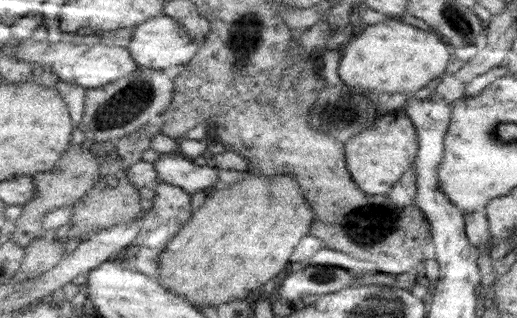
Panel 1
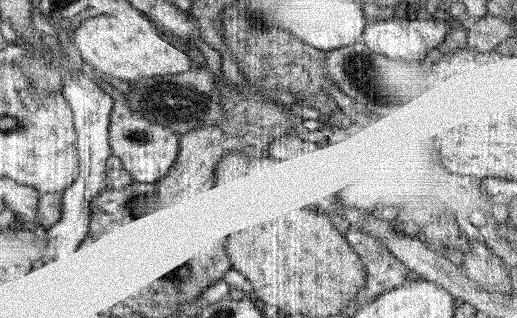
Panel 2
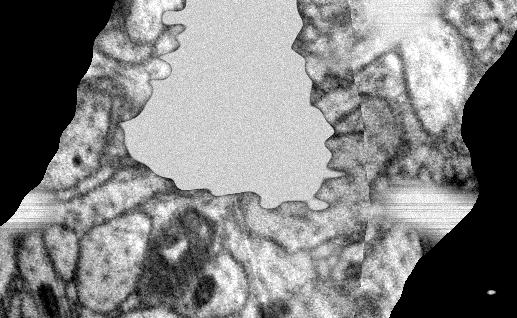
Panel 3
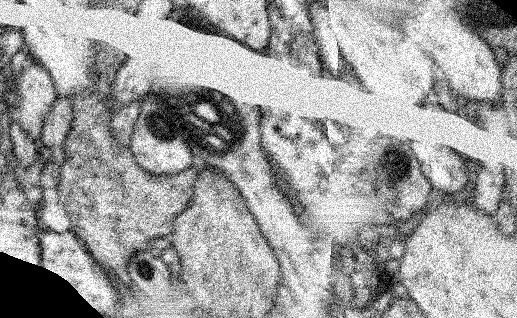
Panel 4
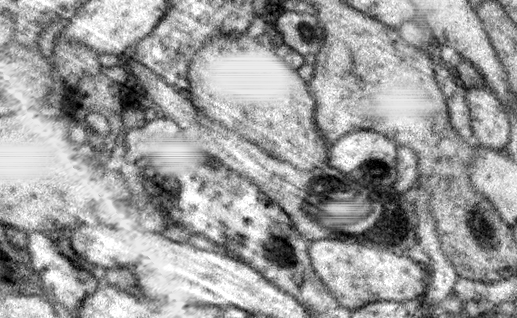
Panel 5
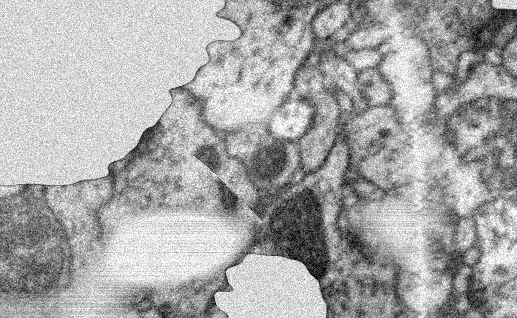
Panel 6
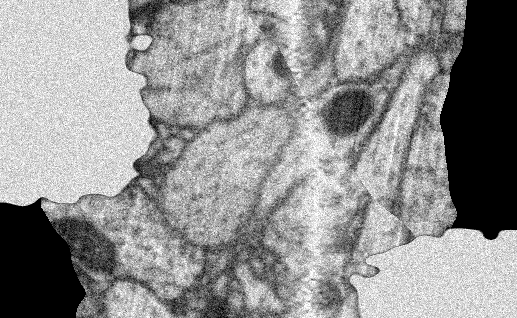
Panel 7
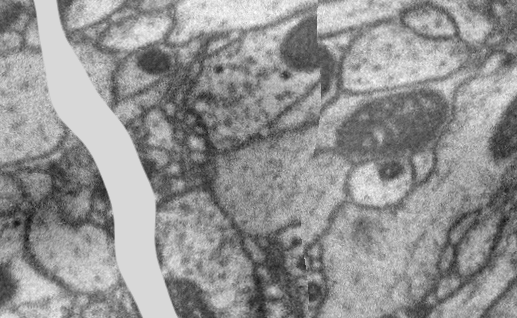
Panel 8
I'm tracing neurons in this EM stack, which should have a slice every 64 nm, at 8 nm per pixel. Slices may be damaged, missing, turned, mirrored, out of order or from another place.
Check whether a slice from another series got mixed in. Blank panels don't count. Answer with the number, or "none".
6

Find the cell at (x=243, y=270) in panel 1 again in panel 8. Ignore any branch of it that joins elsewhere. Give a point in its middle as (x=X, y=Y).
(x=276, y=180)

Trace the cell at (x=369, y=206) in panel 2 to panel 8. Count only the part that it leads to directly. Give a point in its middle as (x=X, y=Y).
(x=158, y=131)

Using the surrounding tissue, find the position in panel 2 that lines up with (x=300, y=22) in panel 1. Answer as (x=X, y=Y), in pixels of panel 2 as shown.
(x=200, y=9)

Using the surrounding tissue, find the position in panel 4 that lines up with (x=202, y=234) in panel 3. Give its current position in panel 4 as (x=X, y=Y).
(x=216, y=138)

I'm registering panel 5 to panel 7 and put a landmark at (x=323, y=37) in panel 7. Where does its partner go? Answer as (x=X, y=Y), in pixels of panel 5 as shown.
(x=351, y=228)

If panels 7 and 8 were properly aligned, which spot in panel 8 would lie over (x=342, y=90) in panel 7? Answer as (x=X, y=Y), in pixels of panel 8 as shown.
(x=332, y=81)

